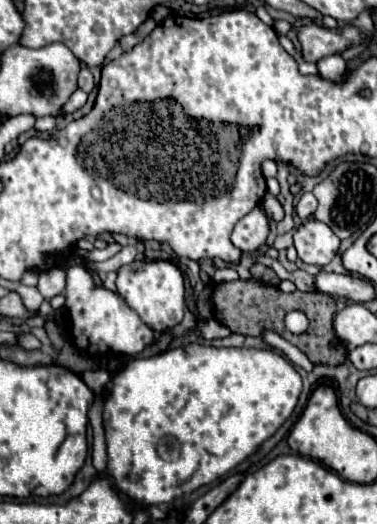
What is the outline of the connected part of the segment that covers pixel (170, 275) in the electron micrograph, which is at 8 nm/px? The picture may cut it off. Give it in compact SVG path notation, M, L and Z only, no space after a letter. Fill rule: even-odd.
M133 261L117 271L117 293L153 329L167 331L181 323L185 311L185 281L171 261Z

